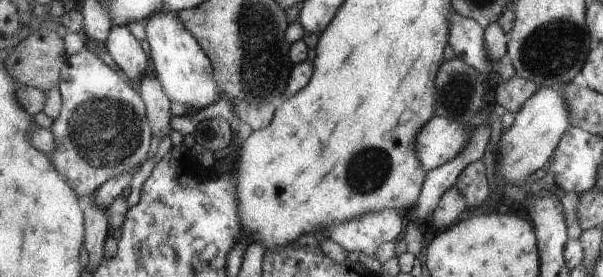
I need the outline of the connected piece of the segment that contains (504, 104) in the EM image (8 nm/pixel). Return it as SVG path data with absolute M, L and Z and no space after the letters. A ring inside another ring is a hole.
M516 75L509 80L503 79L503 82L495 87L494 101L499 110L505 108L507 111L516 114L538 90L538 85Z

